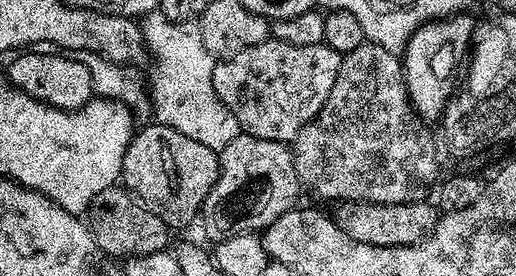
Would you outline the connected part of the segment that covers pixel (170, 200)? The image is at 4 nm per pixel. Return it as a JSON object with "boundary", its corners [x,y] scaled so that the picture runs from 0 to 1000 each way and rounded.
{"boundary":[[[297,438],[281,457],[289,453],[275,475],[271,464],[250,514],[234,649],[300,786],[314,793],[329,830],[343,830],[349,808],[366,808],[388,783],[401,699],[409,699],[428,630],[428,580],[422,551],[324,453]]]}

